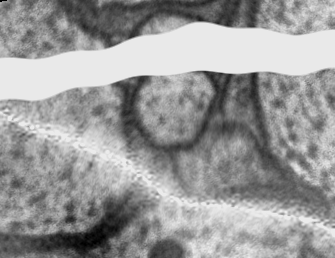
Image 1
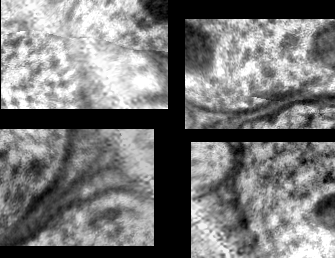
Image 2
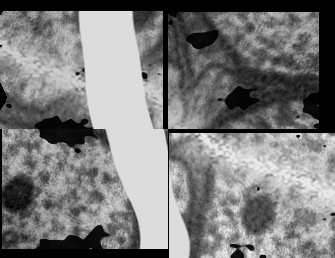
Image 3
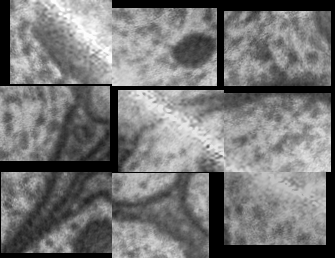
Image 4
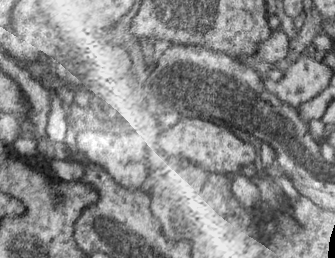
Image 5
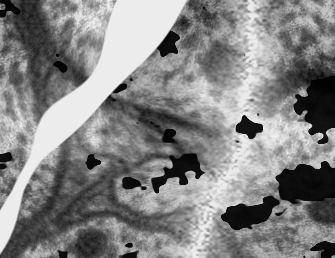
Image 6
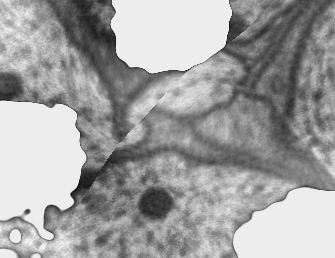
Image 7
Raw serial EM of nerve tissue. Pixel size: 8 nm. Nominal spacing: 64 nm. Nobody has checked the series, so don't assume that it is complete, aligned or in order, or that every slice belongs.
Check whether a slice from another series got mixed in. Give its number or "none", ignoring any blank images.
5

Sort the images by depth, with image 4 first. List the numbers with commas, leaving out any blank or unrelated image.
4, 7, 3, 6, 1, 2

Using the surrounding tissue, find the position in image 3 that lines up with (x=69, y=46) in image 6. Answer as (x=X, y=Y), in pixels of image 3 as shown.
(x=268, y=113)

